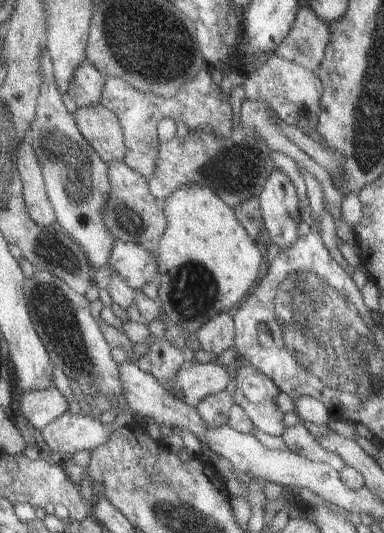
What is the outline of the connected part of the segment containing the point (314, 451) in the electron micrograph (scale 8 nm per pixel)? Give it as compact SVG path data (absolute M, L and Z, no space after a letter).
M304 426L285 427L281 436L289 451L306 457L308 460L325 462L337 471L342 470L345 465L345 462L336 453L324 450Z

